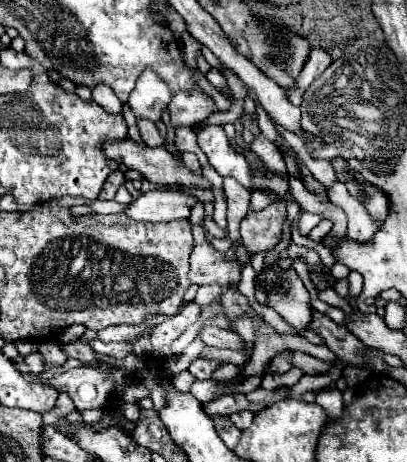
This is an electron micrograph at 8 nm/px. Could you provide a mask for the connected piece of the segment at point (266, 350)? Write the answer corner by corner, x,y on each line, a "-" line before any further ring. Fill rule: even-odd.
262,332
262,336
256,336
256,346
254,346
254,352
252,352
252,358
250,362
244,366
244,376
262,376
266,372
266,368
270,366
270,360
280,352
280,350
296,350
296,352
306,352
306,354
312,354
320,360
326,360
326,362
334,362
336,356
324,346
316,346
316,344
310,344
308,340
304,340
302,336
290,336
290,334
280,334
280,332

